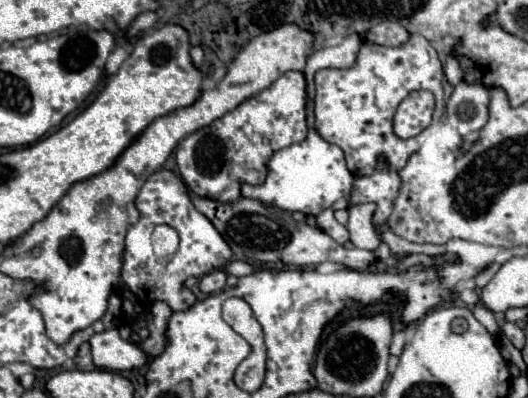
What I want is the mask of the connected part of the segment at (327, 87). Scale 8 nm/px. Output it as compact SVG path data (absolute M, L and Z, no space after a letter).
M412 34L410 40L398 48L364 42L352 68L328 68L316 72L316 130L326 142L336 144L344 150L348 170L354 176L370 176L374 172L378 156L384 156L390 168L402 170L422 142L400 140L392 132L394 110L410 92L432 90L436 98L434 122L438 122L446 106L442 82L442 62L424 36Z

